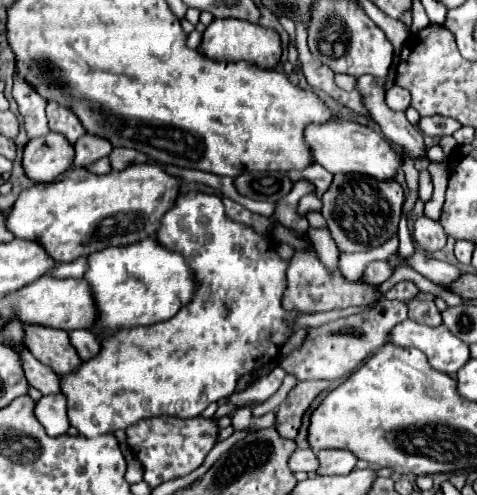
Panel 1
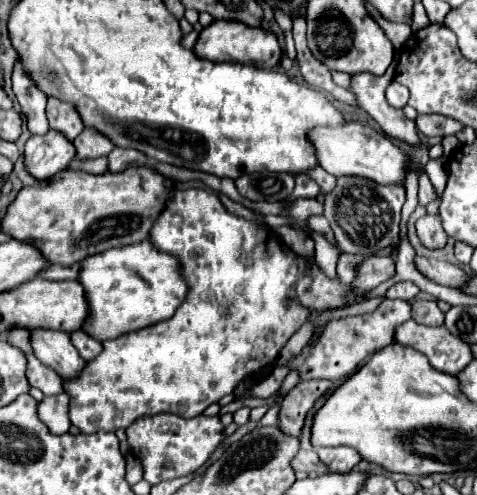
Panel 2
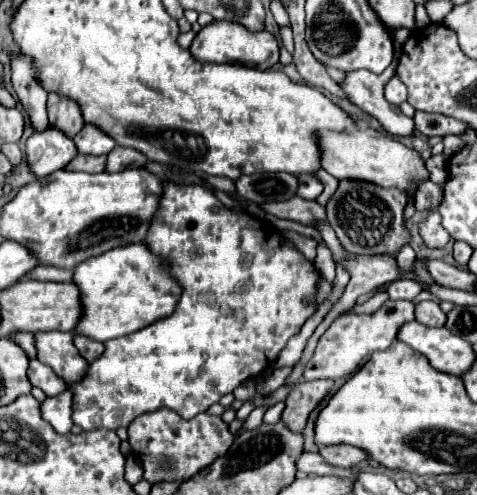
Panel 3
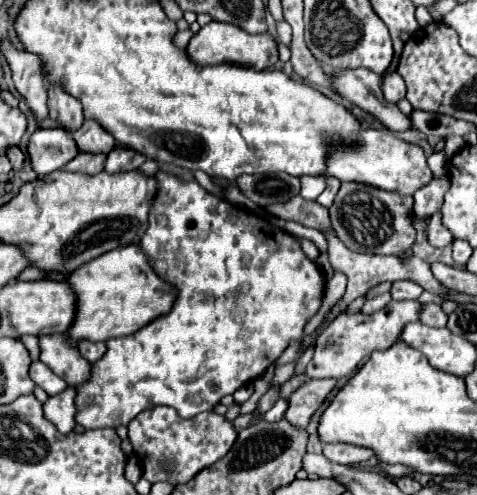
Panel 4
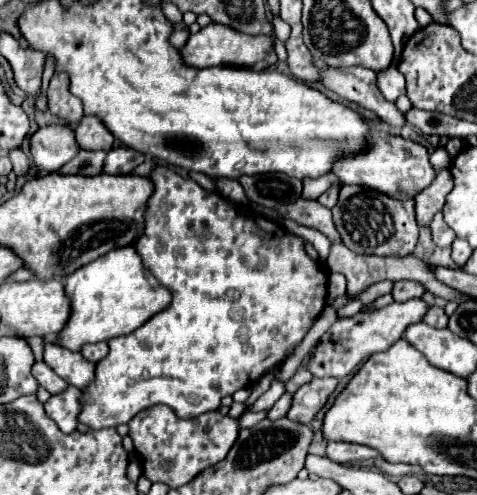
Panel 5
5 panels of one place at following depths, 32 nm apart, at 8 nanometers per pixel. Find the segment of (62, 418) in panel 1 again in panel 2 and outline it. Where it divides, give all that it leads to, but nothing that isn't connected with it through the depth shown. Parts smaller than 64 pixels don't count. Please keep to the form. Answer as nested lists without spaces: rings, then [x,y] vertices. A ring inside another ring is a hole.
[[[62,392],[58,396],[46,396],[38,404],[38,416],[54,434],[66,434],[72,426],[70,396],[66,392]]]

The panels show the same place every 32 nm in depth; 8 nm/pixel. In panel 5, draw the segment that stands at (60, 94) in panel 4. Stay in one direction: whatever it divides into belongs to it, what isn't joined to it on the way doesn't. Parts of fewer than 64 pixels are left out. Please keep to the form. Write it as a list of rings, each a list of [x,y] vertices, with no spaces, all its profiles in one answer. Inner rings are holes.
[[[56,72],[50,80],[50,88],[46,92],[50,112],[60,118],[78,124],[82,118],[82,100],[70,92],[70,78],[64,72]]]

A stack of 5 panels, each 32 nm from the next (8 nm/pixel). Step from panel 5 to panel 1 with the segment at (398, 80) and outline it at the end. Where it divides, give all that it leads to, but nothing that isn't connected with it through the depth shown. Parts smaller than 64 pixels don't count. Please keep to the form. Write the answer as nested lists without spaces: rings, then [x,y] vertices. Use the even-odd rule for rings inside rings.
[[[392,84],[392,86],[386,90],[386,104],[388,104],[390,108],[394,108],[394,110],[404,112],[404,110],[408,108],[408,100],[410,100],[408,90],[402,88],[402,86],[398,86],[398,84]]]

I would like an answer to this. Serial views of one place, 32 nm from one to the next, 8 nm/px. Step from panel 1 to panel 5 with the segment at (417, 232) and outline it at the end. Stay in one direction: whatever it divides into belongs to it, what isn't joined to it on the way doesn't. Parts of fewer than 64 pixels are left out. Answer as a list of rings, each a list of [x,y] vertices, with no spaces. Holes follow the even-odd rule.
[[[438,212],[430,224],[430,232],[432,232],[432,240],[436,246],[452,246],[452,242],[456,240],[456,234],[452,234],[452,228],[448,228],[448,224],[444,224],[444,214]]]

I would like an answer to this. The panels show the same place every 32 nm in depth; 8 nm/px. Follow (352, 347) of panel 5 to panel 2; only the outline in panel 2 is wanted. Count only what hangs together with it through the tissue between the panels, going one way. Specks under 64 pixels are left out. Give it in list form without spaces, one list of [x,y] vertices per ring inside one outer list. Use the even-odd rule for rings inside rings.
[[[384,300],[372,314],[362,316],[346,316],[340,320],[332,320],[326,324],[324,332],[320,334],[316,346],[312,350],[304,350],[296,360],[288,364],[288,368],[298,368],[302,380],[326,378],[326,380],[340,380],[348,378],[358,370],[358,366],[376,350],[382,350],[394,342],[396,326],[412,318],[412,306],[404,300]]]

